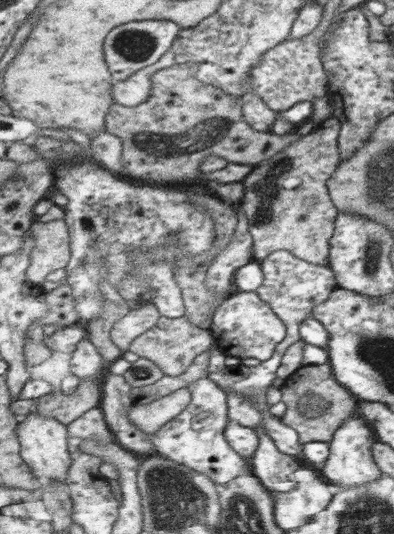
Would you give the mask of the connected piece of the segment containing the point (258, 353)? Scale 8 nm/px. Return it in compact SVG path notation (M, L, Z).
M237 292L223 298L223 302L211 314L211 326L207 328L213 336L213 348L223 356L255 358L259 362L267 362L275 350L275 346L285 338L285 324L273 314L271 306L261 300L257 292Z

